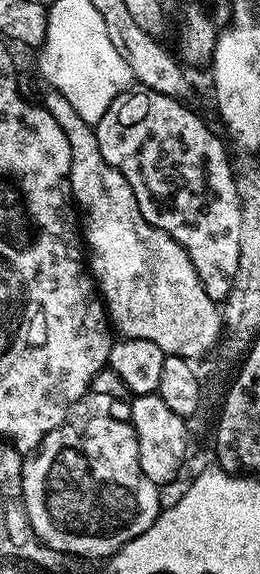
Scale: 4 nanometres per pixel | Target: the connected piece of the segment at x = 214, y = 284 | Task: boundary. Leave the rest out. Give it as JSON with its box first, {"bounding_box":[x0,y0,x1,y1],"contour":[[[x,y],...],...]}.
{"bounding_box":[94,87,240,303],"contour":[[[130,87],[110,103],[106,115],[102,115],[94,128],[102,159],[128,180],[134,199],[138,199],[140,214],[185,249],[198,271],[206,295],[223,303],[239,265],[240,201],[232,177],[232,161],[223,143],[208,130],[207,123],[194,110],[187,109],[184,104],[183,100],[167,97],[153,89]]]}

